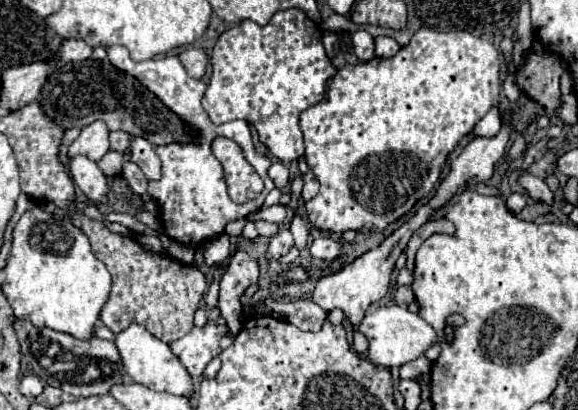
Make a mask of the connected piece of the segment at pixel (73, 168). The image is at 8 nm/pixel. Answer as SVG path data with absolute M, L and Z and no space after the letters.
M73 156L69 160L69 174L73 178L73 184L89 200L97 200L97 202L107 200L107 192L109 192L107 178L105 174L101 174L101 170L93 160L89 160L87 156Z

